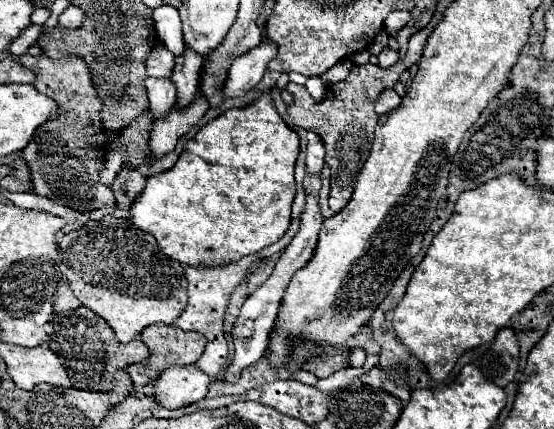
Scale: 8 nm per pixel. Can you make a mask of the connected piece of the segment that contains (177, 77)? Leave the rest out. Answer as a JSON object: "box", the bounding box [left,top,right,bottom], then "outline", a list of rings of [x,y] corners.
{"box":[171,50,203,108],"outline":[[[185,50],[185,54],[175,60],[171,80],[177,90],[177,104],[183,104],[183,108],[187,108],[187,104],[193,102],[193,92],[197,92],[197,78],[201,64],[203,58],[197,56],[197,52],[189,50]]]}

